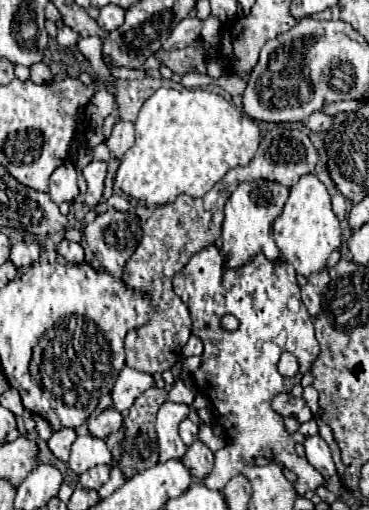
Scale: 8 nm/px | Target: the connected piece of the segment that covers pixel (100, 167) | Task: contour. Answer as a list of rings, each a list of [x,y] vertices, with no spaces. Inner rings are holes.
[[[89,162],[85,168],[83,168],[83,178],[87,182],[87,194],[85,194],[85,202],[89,206],[95,206],[99,204],[101,200],[101,194],[103,194],[103,180],[105,180],[105,174],[107,174],[107,162]]]

